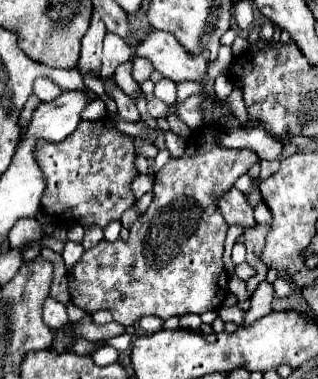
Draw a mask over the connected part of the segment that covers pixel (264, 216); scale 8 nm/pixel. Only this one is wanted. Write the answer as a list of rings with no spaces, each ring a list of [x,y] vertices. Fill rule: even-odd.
[[[264,202],[254,208],[254,217],[258,224],[270,226],[273,221],[272,214]]]

